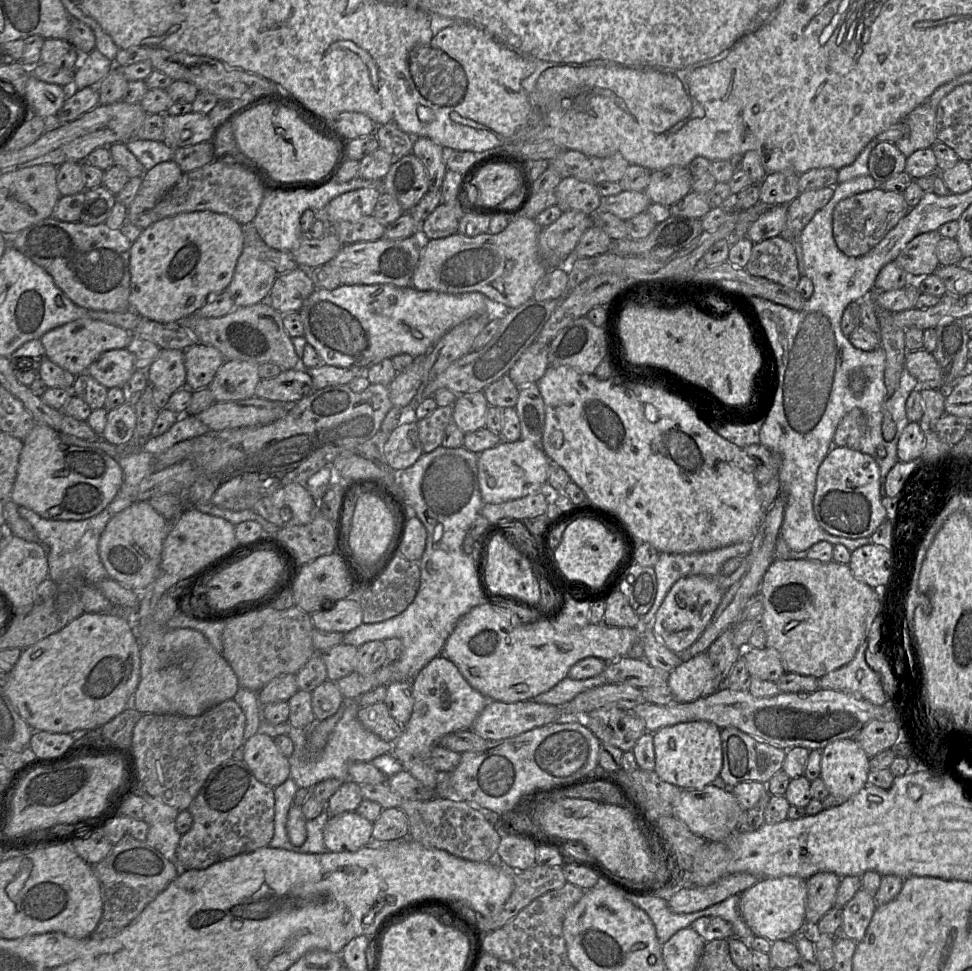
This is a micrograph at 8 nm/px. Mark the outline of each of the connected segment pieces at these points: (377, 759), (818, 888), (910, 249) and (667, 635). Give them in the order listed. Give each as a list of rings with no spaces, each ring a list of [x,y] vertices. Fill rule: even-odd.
[[[357,700],[347,701],[343,716],[329,734],[327,743],[316,760],[305,758],[305,744],[307,742],[308,730],[295,730],[288,722],[278,725],[271,724],[263,717],[263,706],[260,707],[258,733],[269,735],[272,738],[279,735],[287,735],[291,738],[294,743],[294,752],[289,758],[290,778],[293,779],[299,788],[312,788],[314,785],[327,779],[348,780],[348,769],[355,762],[370,762],[387,777],[392,777],[404,768],[392,754],[392,744],[365,729],[359,722],[359,709],[360,706],[357,704]]]
[[[819,872],[806,880],[806,929],[812,932],[819,920],[835,905],[841,878],[832,872]]]
[[[939,231],[916,236],[900,252],[895,263],[910,275],[913,282],[933,274],[940,266],[936,246],[941,238]]]
[[[694,575],[680,578],[673,584],[657,611],[653,632],[668,649],[681,653],[705,631],[724,593],[712,579],[706,576]]]

